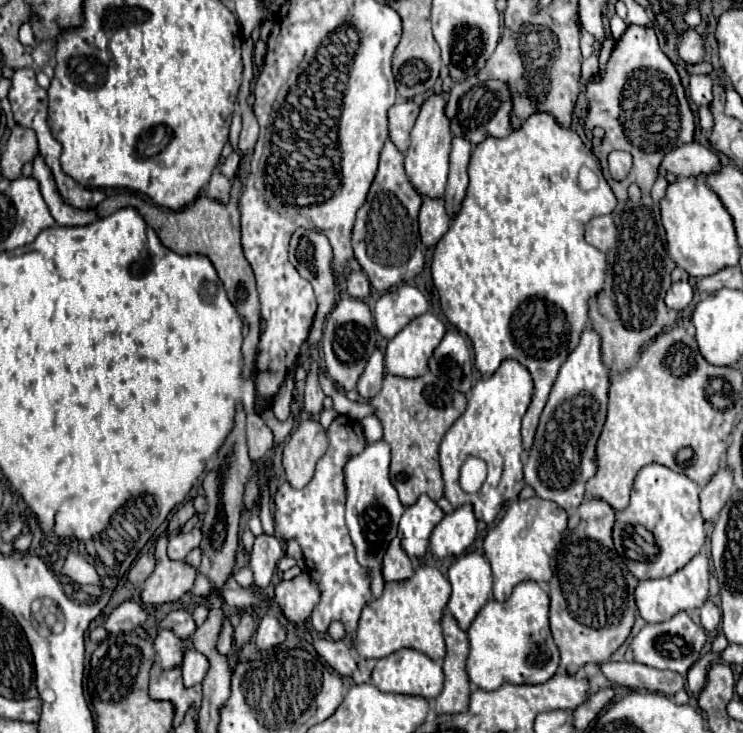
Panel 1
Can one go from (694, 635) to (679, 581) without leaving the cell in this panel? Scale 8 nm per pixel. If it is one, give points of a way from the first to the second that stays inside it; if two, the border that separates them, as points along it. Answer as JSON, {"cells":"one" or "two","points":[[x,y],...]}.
{"cells":"two","points":[[647,623],[666,622],[666,620],[670,620],[670,618],[672,618],[672,616],[675,616],[678,612],[687,611]]}

